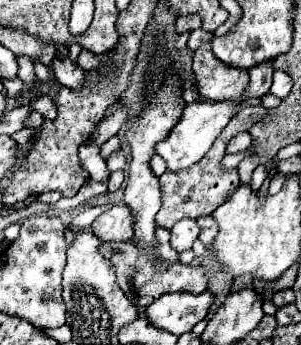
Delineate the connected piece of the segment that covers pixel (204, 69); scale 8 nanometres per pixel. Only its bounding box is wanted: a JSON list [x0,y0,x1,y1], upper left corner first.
[193,42,249,100]

